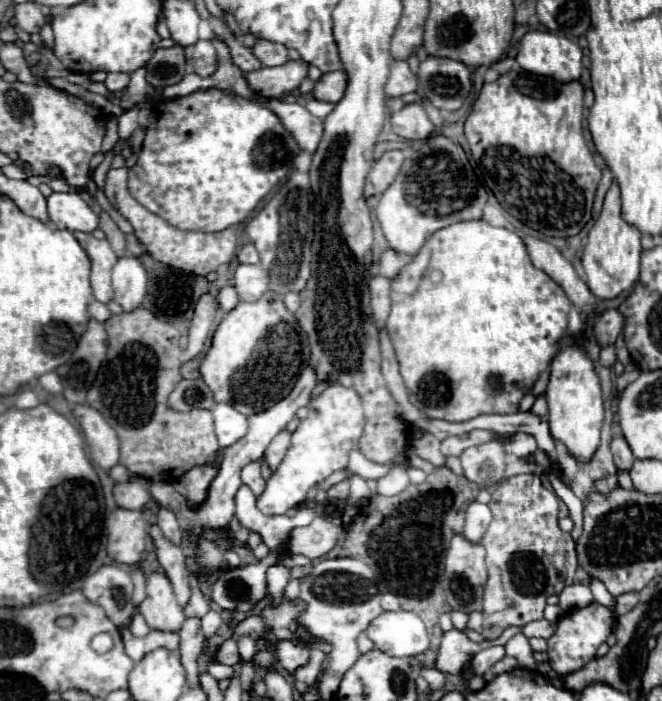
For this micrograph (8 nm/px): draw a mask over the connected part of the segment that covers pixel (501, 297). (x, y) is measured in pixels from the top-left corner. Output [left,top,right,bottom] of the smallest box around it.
[387,220,571,422]

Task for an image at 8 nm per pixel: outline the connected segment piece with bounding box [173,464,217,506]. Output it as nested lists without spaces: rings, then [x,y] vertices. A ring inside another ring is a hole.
[[[205,464],[205,466],[193,466],[187,474],[183,474],[173,486],[177,492],[181,492],[189,504],[197,506],[205,494],[207,494],[207,488],[211,484],[211,480],[215,478],[217,474],[217,466],[215,464]]]

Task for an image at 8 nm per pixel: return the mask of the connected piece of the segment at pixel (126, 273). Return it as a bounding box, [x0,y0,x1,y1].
[113,256,147,312]

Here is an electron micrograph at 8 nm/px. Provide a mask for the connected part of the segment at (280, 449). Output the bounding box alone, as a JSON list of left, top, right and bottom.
[265,430,291,470]

